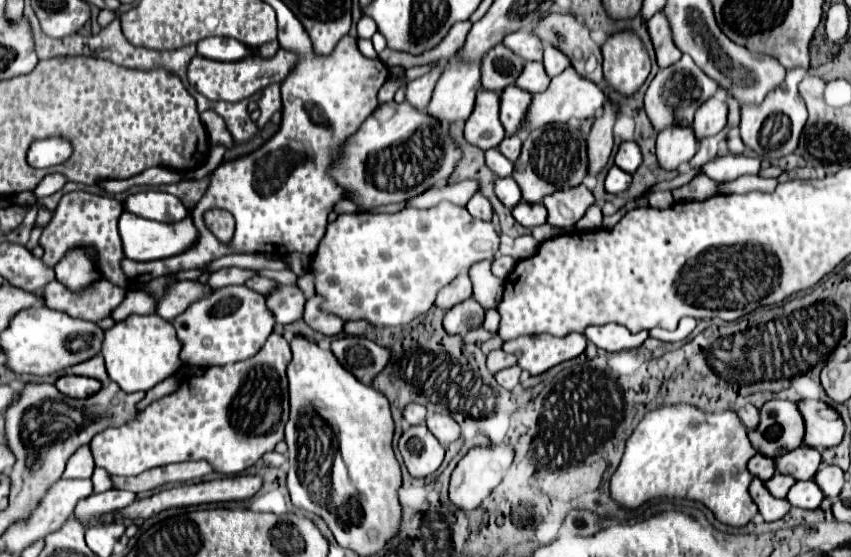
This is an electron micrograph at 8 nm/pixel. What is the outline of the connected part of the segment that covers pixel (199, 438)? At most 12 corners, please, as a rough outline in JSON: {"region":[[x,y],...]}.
{"region":[[289,342],[211,366],[91,440],[117,476],[243,472],[283,440]]}

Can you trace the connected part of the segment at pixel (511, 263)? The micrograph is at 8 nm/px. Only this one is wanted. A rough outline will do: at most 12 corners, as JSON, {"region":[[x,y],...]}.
{"region":[[495,256],[491,272],[507,278],[515,268],[511,256]]}

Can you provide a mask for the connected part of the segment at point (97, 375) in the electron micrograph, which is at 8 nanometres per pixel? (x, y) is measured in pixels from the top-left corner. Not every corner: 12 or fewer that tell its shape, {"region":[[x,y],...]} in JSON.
{"region":[[103,356],[75,364],[71,372],[95,378],[101,384],[109,382]]}

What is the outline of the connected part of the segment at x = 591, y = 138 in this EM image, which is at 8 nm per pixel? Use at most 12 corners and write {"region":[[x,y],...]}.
{"region":[[607,102],[587,136],[587,176],[595,178],[613,150],[617,110]]}

